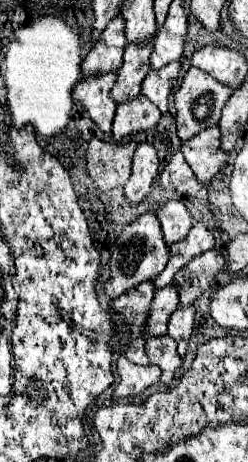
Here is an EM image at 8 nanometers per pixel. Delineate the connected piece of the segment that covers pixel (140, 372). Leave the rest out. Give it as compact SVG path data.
M119 355L119 359L117 359L117 373L119 373L119 385L113 391L113 395L117 399L141 395L147 387L157 383L159 375L161 375L157 371L157 367L153 367L153 365L137 367L137 365L129 363L129 359L125 359L123 355Z

